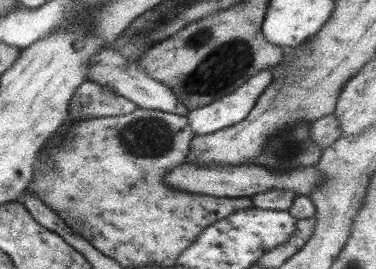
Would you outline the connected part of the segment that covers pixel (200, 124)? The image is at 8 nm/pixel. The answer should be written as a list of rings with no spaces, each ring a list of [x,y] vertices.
[[[263,68],[226,96],[190,110],[185,117],[194,135],[210,134],[243,121],[259,94],[270,84],[272,72],[272,68]]]

